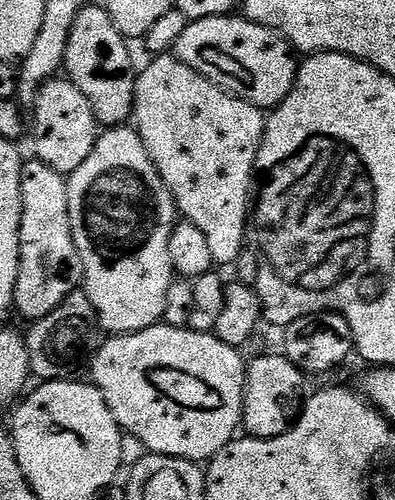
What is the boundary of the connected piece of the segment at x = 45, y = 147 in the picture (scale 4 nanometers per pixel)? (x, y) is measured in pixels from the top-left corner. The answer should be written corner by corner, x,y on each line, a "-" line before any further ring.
57,77
41,86
30,111
30,139
31,135
35,158
65,177
72,175
74,169
78,169
78,165
82,165
82,161
94,153
98,138
94,109
90,101
86,101
82,89
74,86
71,79

